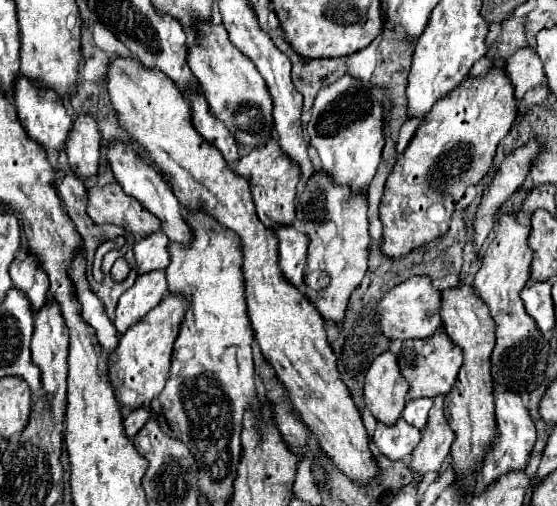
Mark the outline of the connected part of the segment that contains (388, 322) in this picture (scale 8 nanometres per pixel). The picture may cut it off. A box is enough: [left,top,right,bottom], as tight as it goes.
[380,276,442,340]

